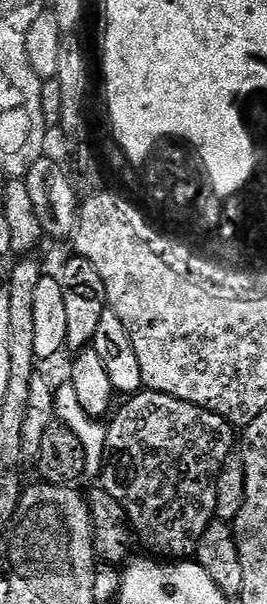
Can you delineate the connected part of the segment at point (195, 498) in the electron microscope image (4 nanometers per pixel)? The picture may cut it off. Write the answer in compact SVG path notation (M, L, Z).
M142 390L128 397L124 403L125 405L122 406L121 410L119 408L112 417L112 420L114 419L113 422L111 423L110 421L107 426L105 433L105 462L99 477L100 483L107 490L107 494L111 494L111 498L115 498L115 502L119 502L119 506L123 506L123 510L127 510L127 518L133 526L136 539L140 543L142 540L145 543L146 550L149 551L146 553L152 554L157 558L168 558L173 562L196 557L199 538L203 538L203 530L207 530L207 526L213 523L215 519L216 490L213 485L217 481L221 468L235 452L233 450L234 425L223 419L219 414L209 412L206 408L200 408L191 402L183 402L179 398L171 398L167 394L159 394L158 392Z

